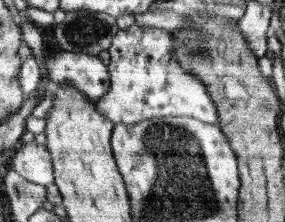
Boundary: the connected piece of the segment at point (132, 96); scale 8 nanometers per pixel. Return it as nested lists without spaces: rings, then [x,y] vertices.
[[[134,23],[120,29],[108,48],[111,84],[106,98],[96,102],[98,111],[116,124],[133,125],[156,117],[192,117],[208,124],[219,124],[219,110],[212,104],[206,84],[176,62],[172,45],[174,36],[162,28]]]

